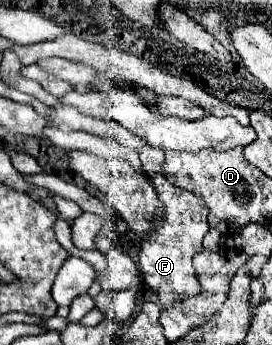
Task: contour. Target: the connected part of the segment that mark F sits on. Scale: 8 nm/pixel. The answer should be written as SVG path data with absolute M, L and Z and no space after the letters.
M143 144L139 148L139 158L141 158L145 174L151 178L153 188L159 194L161 206L163 206L163 218L151 232L147 232L147 236L143 236L141 252L139 252L139 268L143 274L143 282L159 296L161 306L171 308L171 304L175 300L179 300L183 296L193 296L195 292L199 292L199 282L195 280L191 256L195 252L199 252L199 248L203 248L201 242L209 230L209 222L207 222L209 208L203 198L171 184L163 176L165 156L163 156L161 148Z

